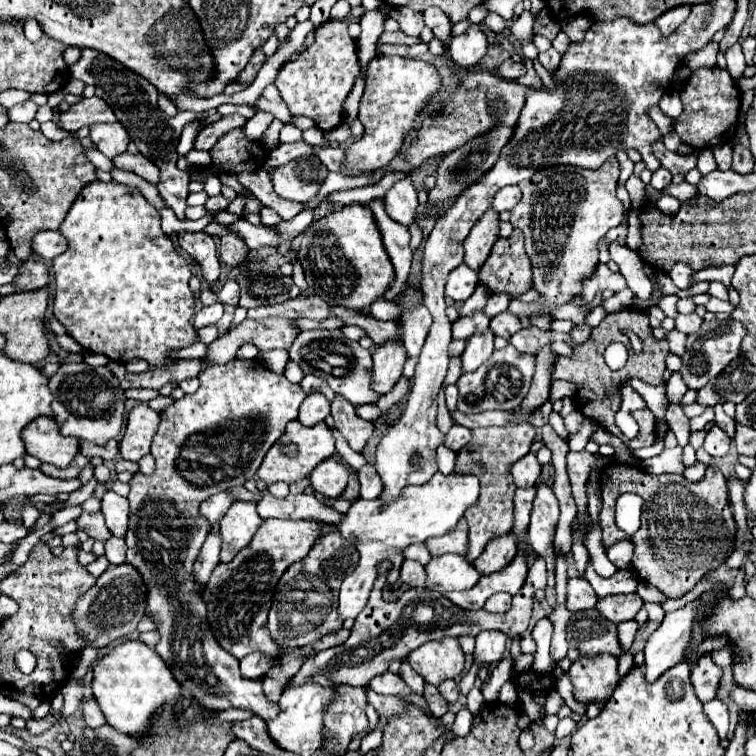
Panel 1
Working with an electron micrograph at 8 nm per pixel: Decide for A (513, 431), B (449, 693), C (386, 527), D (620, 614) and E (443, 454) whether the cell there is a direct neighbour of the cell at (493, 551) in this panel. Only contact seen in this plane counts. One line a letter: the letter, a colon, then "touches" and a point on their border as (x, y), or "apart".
A: touches (487, 542)
B: apart
C: apart
D: apart
E: apart

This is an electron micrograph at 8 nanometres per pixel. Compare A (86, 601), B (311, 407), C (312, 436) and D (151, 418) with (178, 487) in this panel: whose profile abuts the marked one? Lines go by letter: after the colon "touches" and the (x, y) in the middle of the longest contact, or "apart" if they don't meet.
A: touches (142, 580)
B: touches (300, 405)
C: touches (272, 445)
D: touches (154, 433)

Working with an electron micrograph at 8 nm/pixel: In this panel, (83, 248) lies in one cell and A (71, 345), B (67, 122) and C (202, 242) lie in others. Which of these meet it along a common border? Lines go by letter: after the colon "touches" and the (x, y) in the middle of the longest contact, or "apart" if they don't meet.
A: touches (76, 341)
B: apart
C: touches (178, 248)

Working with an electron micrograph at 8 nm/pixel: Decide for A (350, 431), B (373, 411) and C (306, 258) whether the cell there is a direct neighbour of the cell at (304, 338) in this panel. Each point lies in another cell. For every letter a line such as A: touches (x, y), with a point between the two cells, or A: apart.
A: touches (346, 399)
B: touches (365, 404)
C: apart

